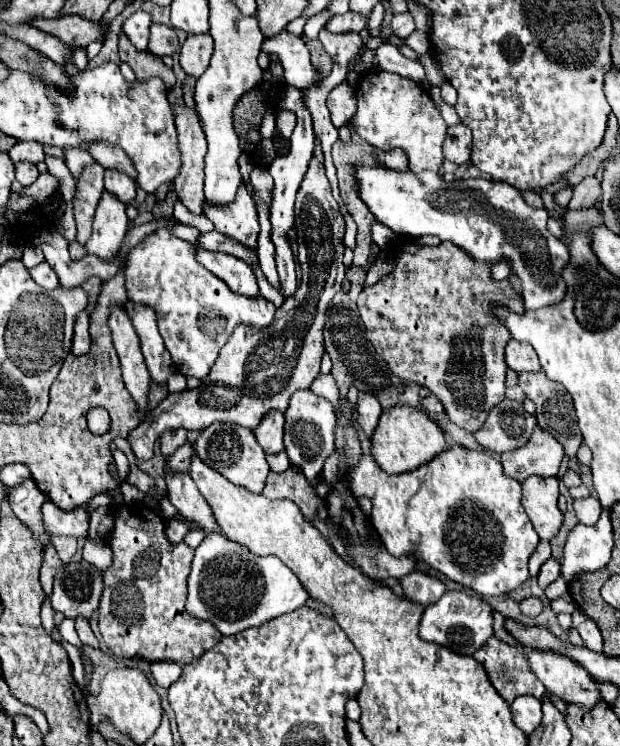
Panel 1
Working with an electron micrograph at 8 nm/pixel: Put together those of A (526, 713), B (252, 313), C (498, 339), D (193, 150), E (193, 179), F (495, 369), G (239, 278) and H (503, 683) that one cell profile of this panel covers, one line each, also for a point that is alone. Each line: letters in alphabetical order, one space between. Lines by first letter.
A
B
C F
D E
G
H

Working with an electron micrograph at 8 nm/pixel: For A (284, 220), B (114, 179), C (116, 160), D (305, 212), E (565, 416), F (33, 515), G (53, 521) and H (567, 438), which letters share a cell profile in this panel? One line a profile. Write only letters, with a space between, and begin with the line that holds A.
A
B
C
D
E H
F
G

